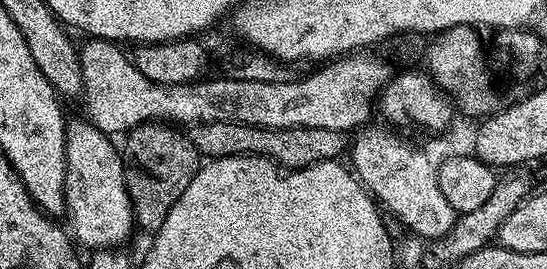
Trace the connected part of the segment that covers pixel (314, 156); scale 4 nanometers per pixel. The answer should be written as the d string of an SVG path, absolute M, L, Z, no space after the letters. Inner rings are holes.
M198 122L191 127L190 137L196 151L205 159L229 158L239 154L258 154L271 158L289 170L301 170L319 162L330 162L347 151L350 138L343 130L334 128L282 128L271 130L265 126L247 126L241 122Z

